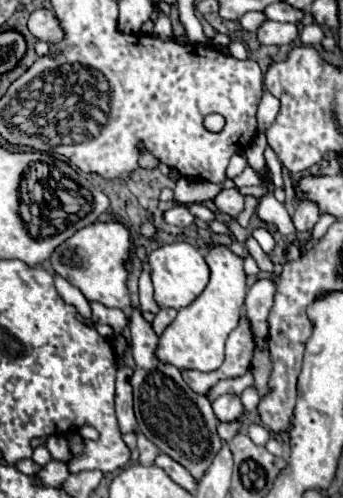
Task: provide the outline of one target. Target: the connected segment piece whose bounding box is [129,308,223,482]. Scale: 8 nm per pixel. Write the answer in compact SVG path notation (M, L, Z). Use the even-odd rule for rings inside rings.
M139 308L133 310L129 328L131 328L131 352L135 358L135 372L131 376L131 386L133 386L139 432L147 440L151 440L163 454L171 456L181 466L185 466L189 474L195 478L195 482L199 482L207 472L207 468L211 466L215 454L223 446L223 440L217 434L219 420L209 400L193 392L173 364L165 364L155 356L159 338L153 332L151 324L145 322Z

